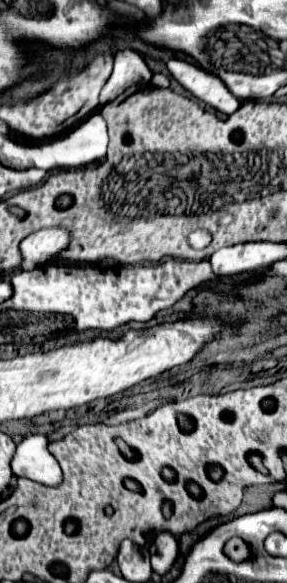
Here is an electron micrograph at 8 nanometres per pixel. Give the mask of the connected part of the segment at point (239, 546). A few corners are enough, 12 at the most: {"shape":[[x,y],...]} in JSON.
{"shape":[[238,537],[226,543],[226,557],[238,563],[250,559],[250,547]]}

